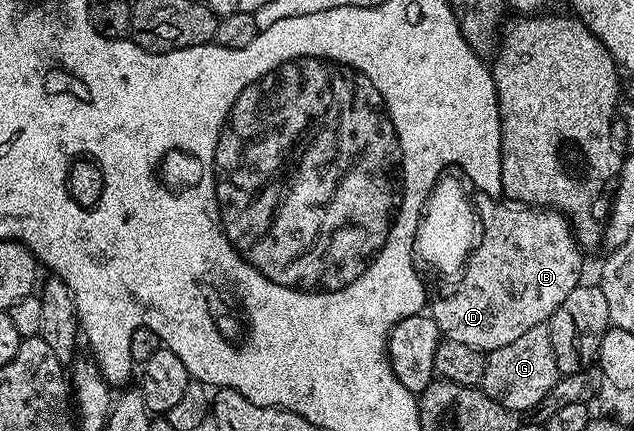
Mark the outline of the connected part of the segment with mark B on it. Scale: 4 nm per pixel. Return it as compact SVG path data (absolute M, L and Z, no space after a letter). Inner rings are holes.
M482 197L481 204L478 203L480 221L487 224L487 238L483 250L475 254L475 261L467 260L465 266L468 268L481 268L481 272L497 272L497 268L505 268L505 264L521 264L521 296L525 296L525 312L521 312L521 328L529 330L531 326L548 321L555 309L562 304L567 294L577 288L581 278L582 251L572 232L572 225L566 217L556 209L540 209L536 206L523 206L514 208L508 203L499 204L496 207L490 201L490 197Z

